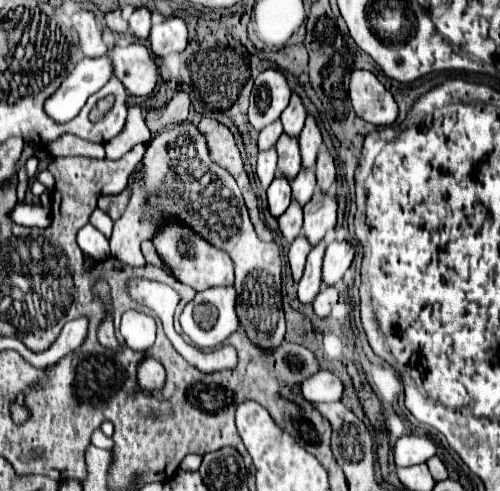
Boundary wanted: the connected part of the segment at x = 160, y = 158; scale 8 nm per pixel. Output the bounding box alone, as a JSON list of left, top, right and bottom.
[110,121,286,351]

